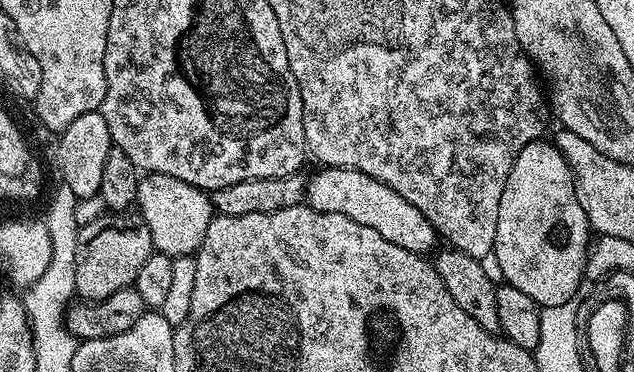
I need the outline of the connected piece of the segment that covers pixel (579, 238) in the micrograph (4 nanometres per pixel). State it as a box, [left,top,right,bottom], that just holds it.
[492,139,592,309]

